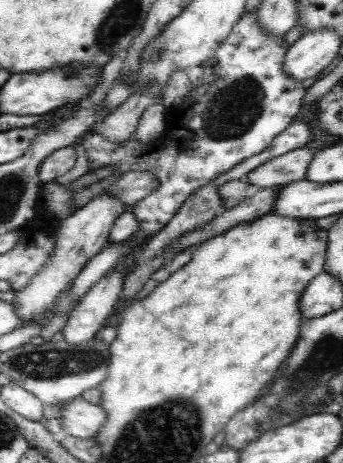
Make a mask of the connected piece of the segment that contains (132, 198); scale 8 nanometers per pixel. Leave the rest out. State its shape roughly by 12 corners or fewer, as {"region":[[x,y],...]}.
{"region":[[148,171],[124,173],[104,194],[134,205],[156,188]]}

